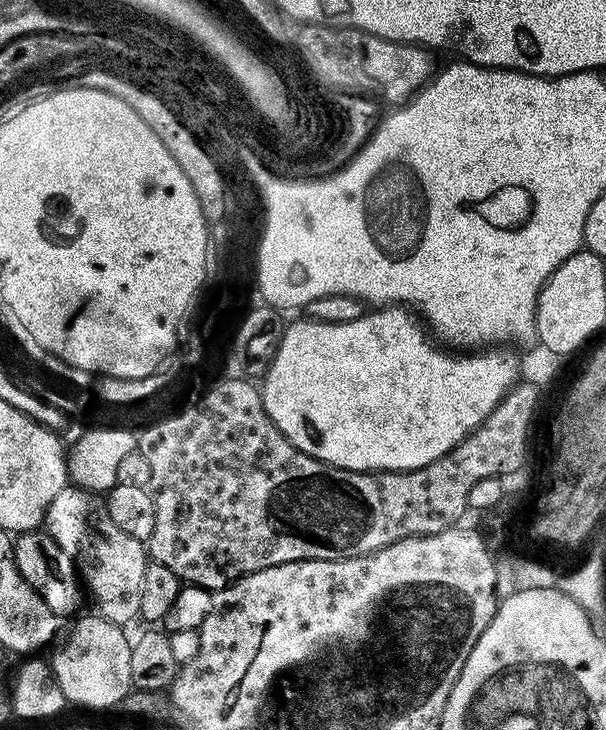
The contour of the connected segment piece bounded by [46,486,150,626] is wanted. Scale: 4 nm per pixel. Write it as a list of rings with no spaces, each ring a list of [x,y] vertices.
[[[75,486],[62,489],[58,498],[54,498],[54,502],[50,502],[48,507],[46,531],[54,542],[58,542],[58,546],[62,546],[64,553],[76,563],[76,570],[90,593],[90,600],[96,603],[95,611],[99,615],[112,624],[121,626],[128,626],[132,619],[135,621],[139,617],[142,606],[142,581],[146,578],[146,566],[150,562],[146,544],[138,538],[130,538],[130,534],[123,532],[110,519],[104,500],[99,495],[85,492],[83,488]]]

